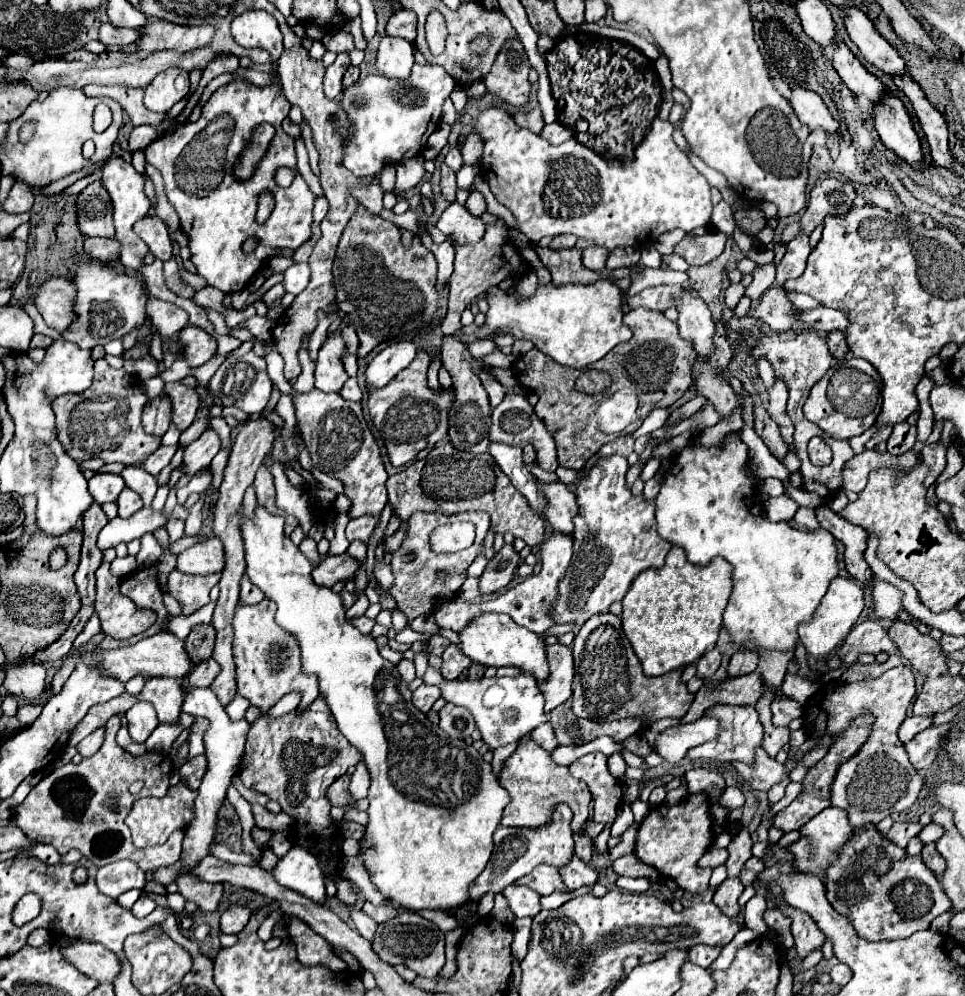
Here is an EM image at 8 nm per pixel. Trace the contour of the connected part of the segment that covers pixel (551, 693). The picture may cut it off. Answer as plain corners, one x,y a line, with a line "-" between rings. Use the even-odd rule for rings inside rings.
547,645
547,661
551,673
549,679
539,687
545,695
545,711
549,713
571,697
573,645

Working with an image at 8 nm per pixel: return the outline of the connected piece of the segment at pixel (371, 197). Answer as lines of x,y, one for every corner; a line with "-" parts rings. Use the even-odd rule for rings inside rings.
379,183
355,189
355,199
375,215
379,215
383,211
383,191
381,191

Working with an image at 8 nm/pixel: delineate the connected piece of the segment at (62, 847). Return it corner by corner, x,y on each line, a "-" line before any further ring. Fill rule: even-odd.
111,717
105,725
105,741
101,749
89,757
81,759
81,763
67,763
57,767
53,773
45,775
27,795
27,799
17,807
15,823
19,829
39,843
53,845
61,855
69,849
77,849
93,861
97,867
103,867
113,861
131,859
143,871
153,871
163,865
173,865
179,861
181,843
185,833
175,831
167,843
161,847
151,849
135,849
131,843
131,835
127,825
123,823
131,805
141,797
163,797
169,789
169,775
171,775
171,759
163,753
145,753
135,757
123,751
117,741
115,733
119,729
119,717
-
143,781
143,789
139,793
131,793
131,785

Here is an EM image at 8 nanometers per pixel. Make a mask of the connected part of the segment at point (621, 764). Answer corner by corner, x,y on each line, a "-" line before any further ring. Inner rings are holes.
615,753
615,755
609,757
609,771
611,771
611,775
617,777
617,779
621,779
621,777
625,775
627,763
625,763
625,759
623,759
619,753

